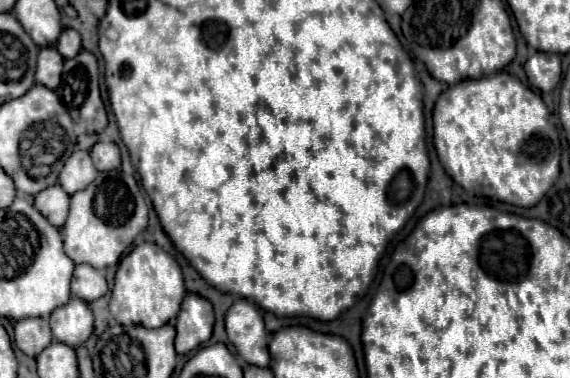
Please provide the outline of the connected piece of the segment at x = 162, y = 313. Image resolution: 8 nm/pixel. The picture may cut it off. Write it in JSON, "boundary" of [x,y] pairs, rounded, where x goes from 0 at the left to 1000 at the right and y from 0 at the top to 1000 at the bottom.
{"boundary":[[[249,643],[235,653],[211,696],[196,759],[193,828],[207,854],[235,854],[256,870],[274,870],[309,844],[323,780],[323,733],[309,685],[302,685],[274,643]]]}

